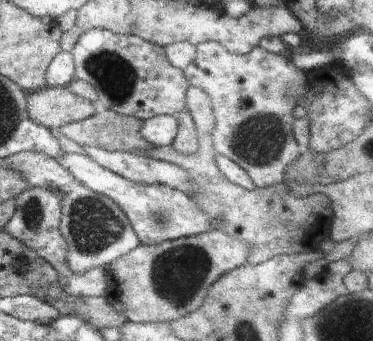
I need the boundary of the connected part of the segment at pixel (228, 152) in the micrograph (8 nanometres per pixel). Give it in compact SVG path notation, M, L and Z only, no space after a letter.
M214 41L196 45L196 58L182 72L190 86L198 86L210 96L216 118L212 134L216 154L244 168L258 188L282 182L286 166L300 158L292 124L298 98L308 88L304 72L290 64L286 55L268 52L260 46L240 56L226 52Z

